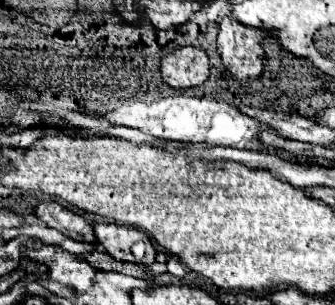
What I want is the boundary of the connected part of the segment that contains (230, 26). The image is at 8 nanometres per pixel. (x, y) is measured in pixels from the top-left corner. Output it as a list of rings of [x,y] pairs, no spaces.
[[[225,17],[219,23],[217,53],[225,69],[241,83],[249,85],[257,81],[267,63],[263,41],[269,33],[265,29],[237,23],[233,17]]]

